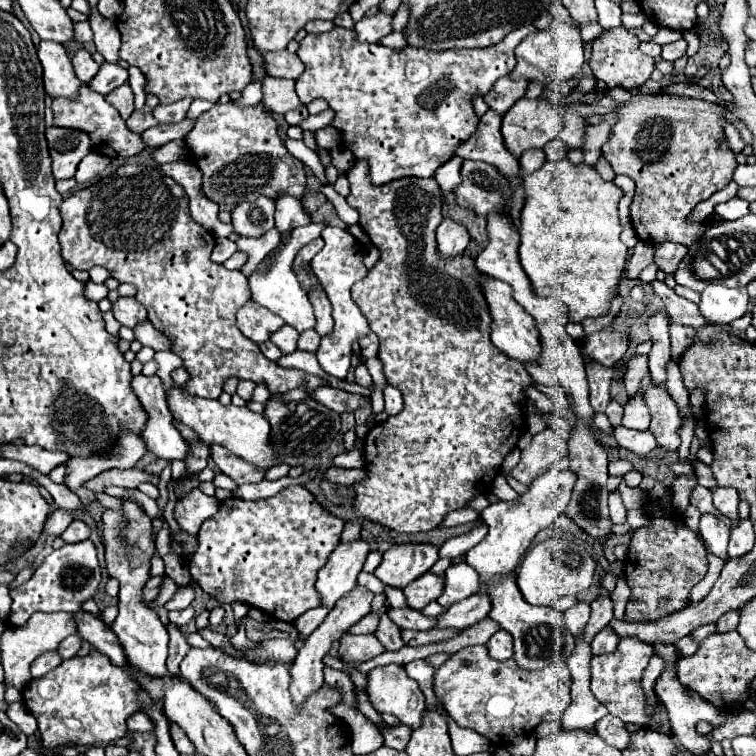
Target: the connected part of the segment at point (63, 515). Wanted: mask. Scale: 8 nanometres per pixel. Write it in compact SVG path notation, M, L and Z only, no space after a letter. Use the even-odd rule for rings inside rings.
M57 510L57 512L53 512L53 514L47 518L47 522L45 522L45 526L43 526L43 534L47 534L47 536L61 536L63 530L69 526L71 520L73 520L73 518L71 518L71 512Z

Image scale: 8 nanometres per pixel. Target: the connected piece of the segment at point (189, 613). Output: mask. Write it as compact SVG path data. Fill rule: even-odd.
M191 606L185 610L179 610L179 612L169 612L169 622L177 624L177 626L185 626L191 618L195 618L195 612Z

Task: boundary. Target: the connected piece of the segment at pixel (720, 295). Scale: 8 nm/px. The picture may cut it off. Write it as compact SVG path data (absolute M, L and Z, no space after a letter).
M709 282L701 294L699 310L707 320L731 324L733 320L741 318L747 312L749 294L747 290L727 288L717 282Z

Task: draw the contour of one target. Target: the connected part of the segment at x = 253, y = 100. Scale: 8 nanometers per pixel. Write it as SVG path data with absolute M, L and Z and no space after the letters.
M252 81L245 87L242 91L242 97L239 101L234 101L237 105L245 106L255 106L257 105L263 97L262 86L260 81Z

